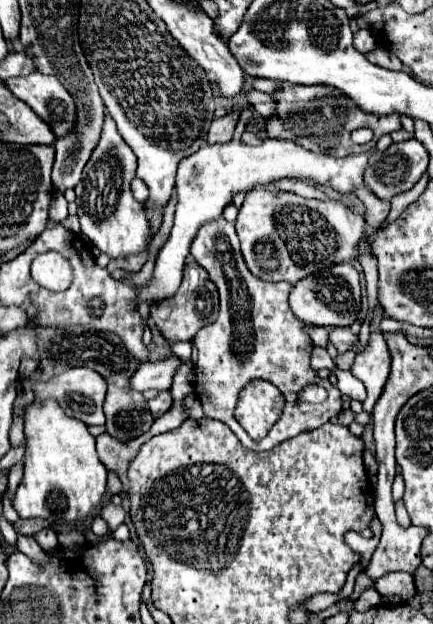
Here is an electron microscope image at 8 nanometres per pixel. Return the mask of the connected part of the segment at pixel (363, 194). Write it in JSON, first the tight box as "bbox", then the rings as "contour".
{"bbox":[355,187,389,229],"contour":[[[359,187],[355,189],[355,195],[363,201],[365,205],[365,221],[371,229],[379,229],[383,225],[383,221],[387,219],[389,213],[389,203],[387,201],[379,201],[367,187]]]}

